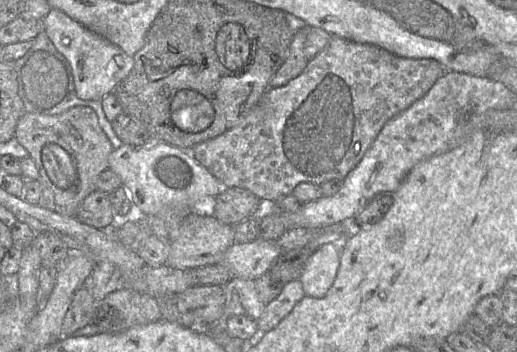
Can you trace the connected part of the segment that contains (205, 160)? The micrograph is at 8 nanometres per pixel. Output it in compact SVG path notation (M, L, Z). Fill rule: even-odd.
M331 36L329 43L307 62L304 70L296 78L284 86L268 88L257 105L238 125L213 139L195 145L190 153L224 188L245 189L252 192L264 203L276 203L280 198L292 194L295 187L300 183L309 182L321 185L332 179L343 180L362 159L384 124L423 97L445 71L446 69L434 59L400 57L374 45L355 43L341 37Z

